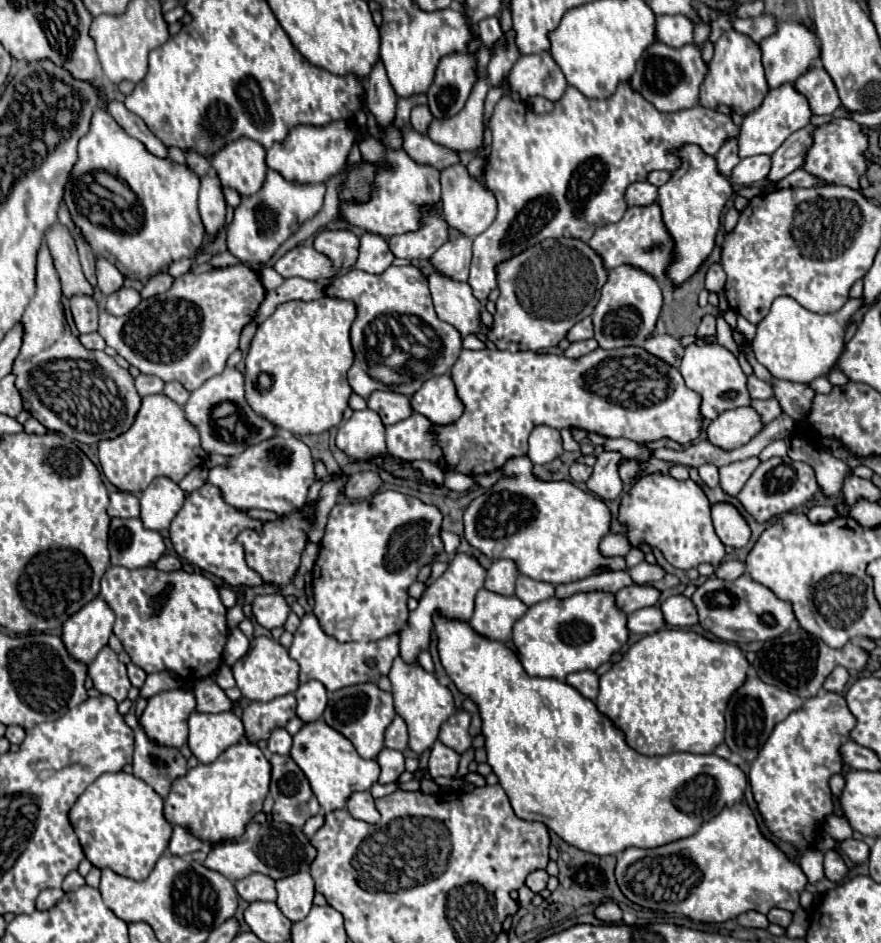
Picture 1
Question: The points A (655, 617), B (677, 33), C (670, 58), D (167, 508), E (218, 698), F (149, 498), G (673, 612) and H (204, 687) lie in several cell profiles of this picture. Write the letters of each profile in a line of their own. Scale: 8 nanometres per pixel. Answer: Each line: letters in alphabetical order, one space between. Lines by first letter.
A
B
C
D F
E H
G

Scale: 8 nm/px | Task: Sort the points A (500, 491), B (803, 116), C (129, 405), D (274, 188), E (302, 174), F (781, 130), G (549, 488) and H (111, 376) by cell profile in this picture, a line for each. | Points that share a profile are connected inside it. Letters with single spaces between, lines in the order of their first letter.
A G
B F
C H
D
E

